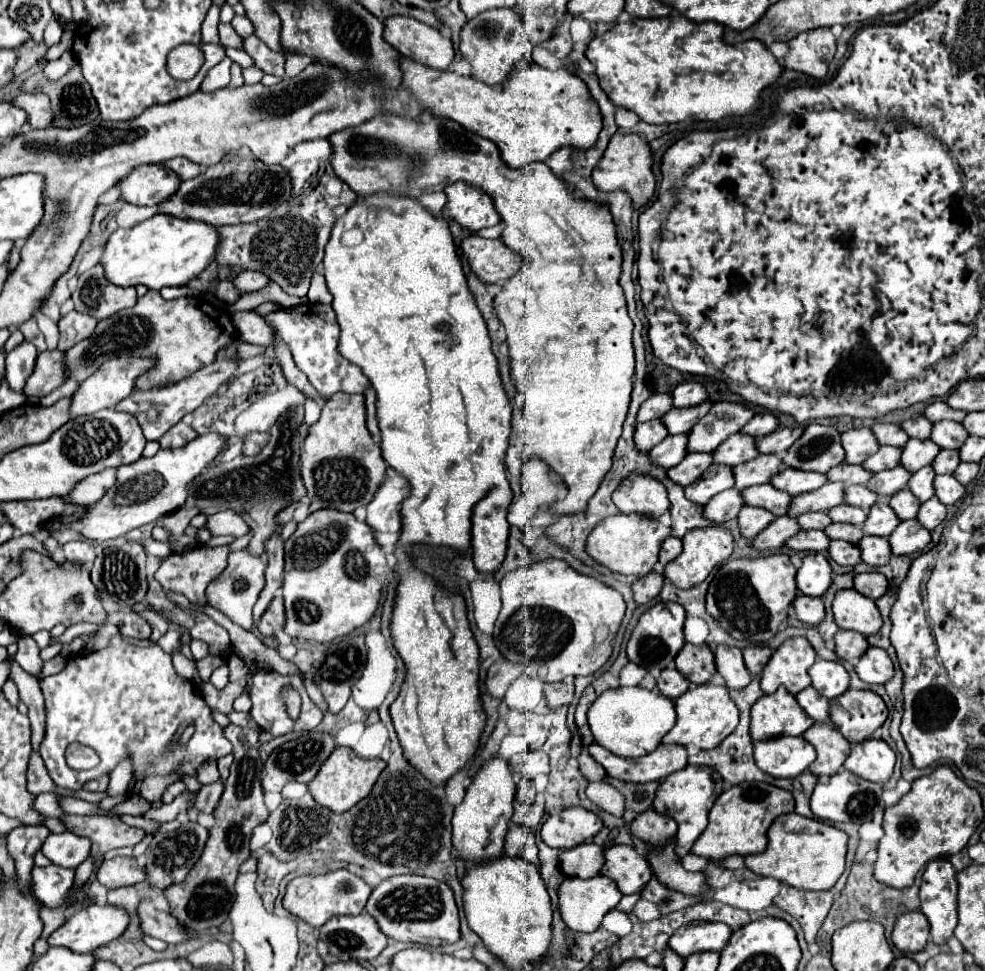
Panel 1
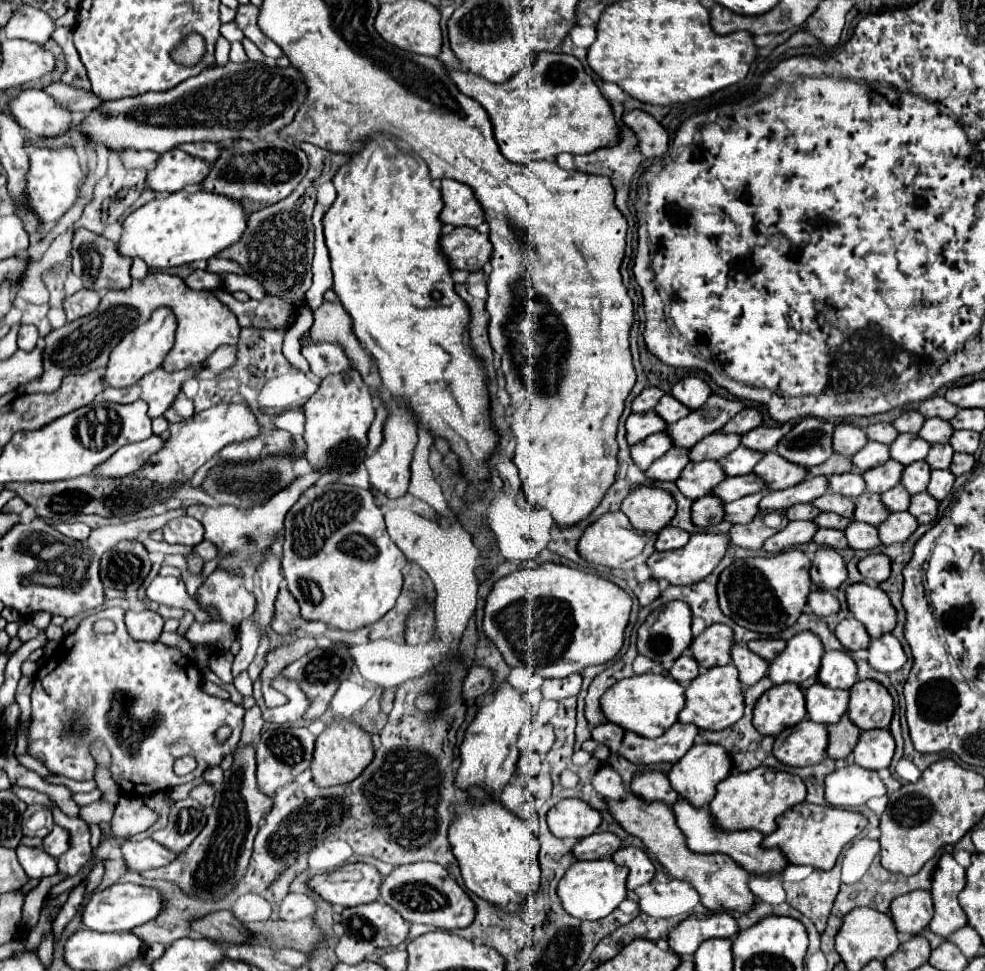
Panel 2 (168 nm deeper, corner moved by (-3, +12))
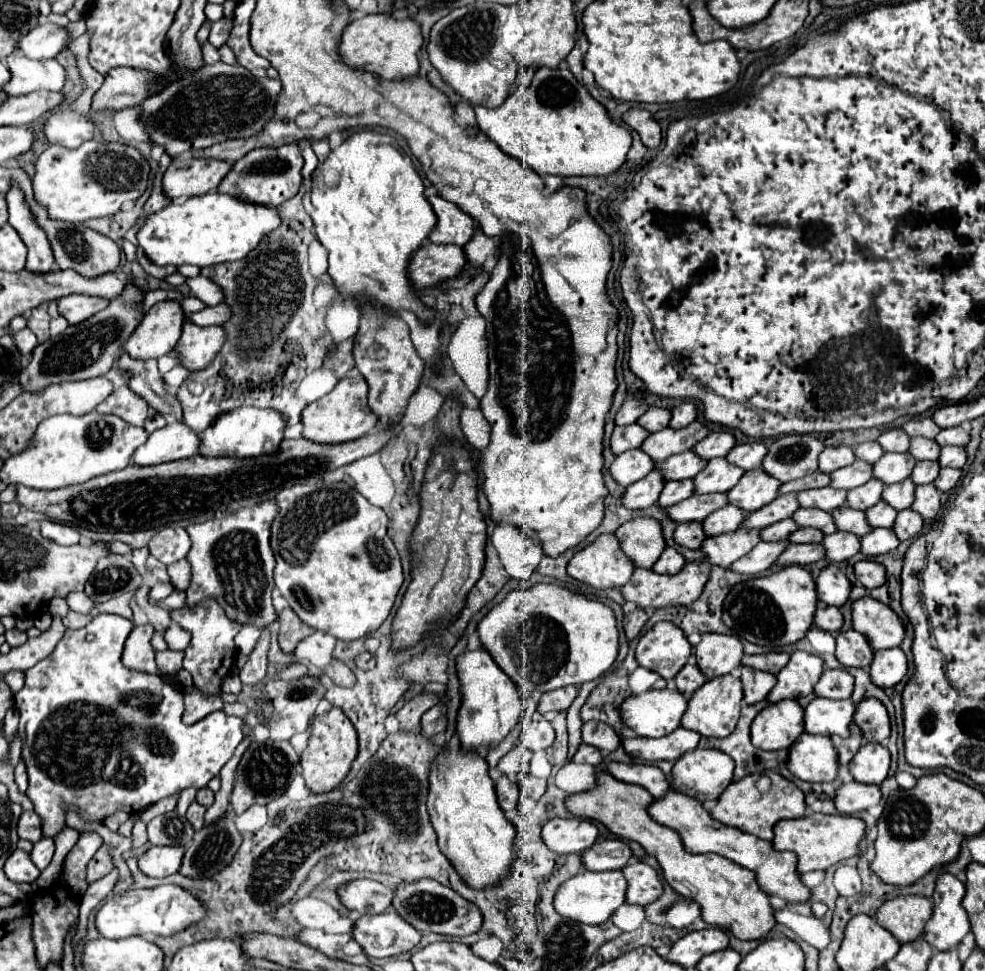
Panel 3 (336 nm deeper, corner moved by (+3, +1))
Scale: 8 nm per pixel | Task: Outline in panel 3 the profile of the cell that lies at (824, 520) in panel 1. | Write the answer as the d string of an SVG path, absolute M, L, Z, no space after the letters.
M792 518L788 520L782 520L778 524L772 524L764 530L760 530L760 540L766 540L766 542L780 542L780 540L788 540L788 536L798 530L798 526L794 524Z

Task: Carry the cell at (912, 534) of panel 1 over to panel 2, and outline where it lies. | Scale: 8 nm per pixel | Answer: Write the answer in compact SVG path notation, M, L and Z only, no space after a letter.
M908 511L904 513L892 513L880 527L880 539L884 545L892 545L892 543L904 543L914 531L918 529L918 521L914 515L910 515Z

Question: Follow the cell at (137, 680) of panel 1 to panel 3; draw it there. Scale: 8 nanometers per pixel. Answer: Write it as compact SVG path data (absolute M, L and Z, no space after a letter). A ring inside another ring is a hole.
M98 614L88 626L84 626L82 630L66 630L66 634L62 636L62 640L56 644L56 648L52 650L50 656L46 656L44 660L40 660L38 664L34 664L32 668L28 668L24 672L24 688L14 696L14 706L20 714L20 724L18 724L18 732L22 736L22 760L26 762L26 770L28 770L28 798L34 804L34 812L42 818L42 836L46 838L54 838L58 836L66 826L66 812L64 806L76 806L80 812L80 818L86 822L98 822L102 824L108 816L112 816L118 810L126 810L132 814L138 814L140 810L148 808L150 804L158 802L160 798L172 796L178 790L184 788L204 788L214 776L218 776L220 768L232 758L236 746L242 742L242 720L236 716L226 716L222 710L220 712L212 712L206 718L202 718L200 722L186 726L182 722L182 712L184 712L184 702L182 702L182 690L168 682L164 682L164 678L160 674L138 674L134 670L128 670L126 666L122 666L122 644L126 642L130 630L134 628L134 624L122 616L116 614ZM86 634L94 634L94 640L88 642Z

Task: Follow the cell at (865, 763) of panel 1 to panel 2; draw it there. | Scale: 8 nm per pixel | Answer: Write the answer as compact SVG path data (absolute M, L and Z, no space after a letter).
M872 729L862 731L858 745L854 747L854 761L872 771L886 769L894 755L894 739L888 729Z

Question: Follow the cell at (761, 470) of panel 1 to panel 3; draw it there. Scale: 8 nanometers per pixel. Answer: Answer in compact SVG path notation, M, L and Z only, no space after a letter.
M714 458L706 464L706 470L694 476L696 494L716 494L716 492L728 492L740 478L742 468L732 466L726 462L726 458Z

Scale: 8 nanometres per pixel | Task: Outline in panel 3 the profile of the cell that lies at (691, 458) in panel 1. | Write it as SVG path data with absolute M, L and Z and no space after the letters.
M652 470L648 476L644 476L642 480L634 482L634 484L630 484L630 488L626 488L626 492L622 496L622 504L628 510L650 508L652 504L656 504L662 488L664 488L662 474Z

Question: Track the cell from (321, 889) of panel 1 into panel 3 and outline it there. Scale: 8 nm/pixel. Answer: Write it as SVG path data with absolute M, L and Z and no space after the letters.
M364 878L364 880L354 880L354 882L346 884L346 886L342 886L338 890L338 894L340 894L344 906L350 908L350 910L358 910L360 914L382 914L388 908L392 908L394 888L388 888L388 886L380 884L380 882L374 882L374 880L366 880Z

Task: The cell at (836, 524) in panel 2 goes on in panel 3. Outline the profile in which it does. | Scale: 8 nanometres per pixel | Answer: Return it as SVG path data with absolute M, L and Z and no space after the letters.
M798 528L794 534L790 534L788 542L792 544L820 544L824 534L816 528Z

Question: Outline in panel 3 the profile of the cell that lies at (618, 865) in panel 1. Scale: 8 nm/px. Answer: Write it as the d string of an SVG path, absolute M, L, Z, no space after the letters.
M632 862L622 872L628 882L628 890L626 890L628 904L648 906L662 896L664 886L658 872L652 866L642 862Z

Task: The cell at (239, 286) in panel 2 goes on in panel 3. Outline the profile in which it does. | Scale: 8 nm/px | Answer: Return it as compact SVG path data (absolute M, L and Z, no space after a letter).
M194 276L194 278L186 278L188 288L192 290L192 294L202 300L206 306L216 306L218 302L222 302L222 290L204 276Z

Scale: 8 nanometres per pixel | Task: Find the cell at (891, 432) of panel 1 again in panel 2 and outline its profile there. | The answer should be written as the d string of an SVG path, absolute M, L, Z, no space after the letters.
M874 423L870 427L866 427L866 433L868 433L868 439L870 441L880 441L880 443L894 443L898 431L896 427L892 427L892 423Z

